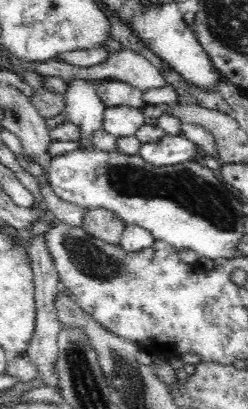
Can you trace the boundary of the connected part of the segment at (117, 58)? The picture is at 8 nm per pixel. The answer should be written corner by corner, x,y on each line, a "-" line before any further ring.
126,49
109,53
108,58
97,65
74,69
79,79
120,80
142,92
166,87
162,72
143,55

